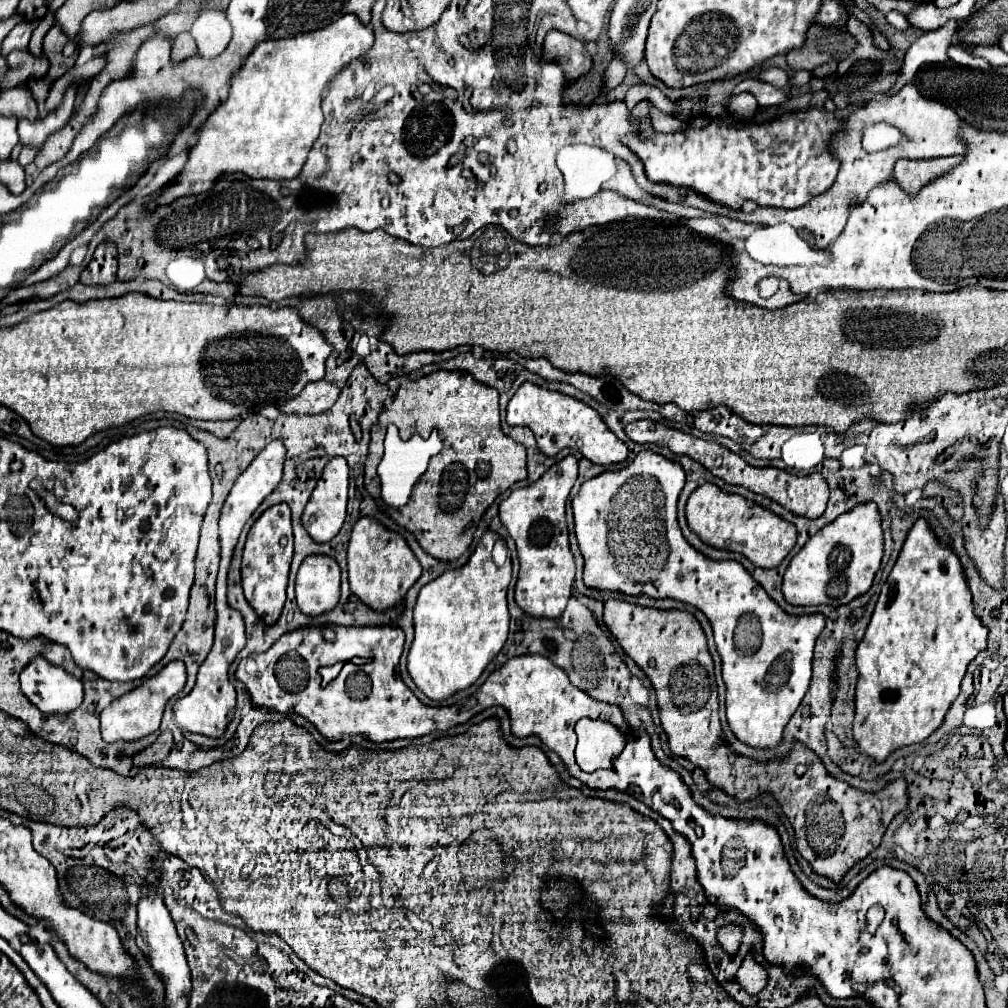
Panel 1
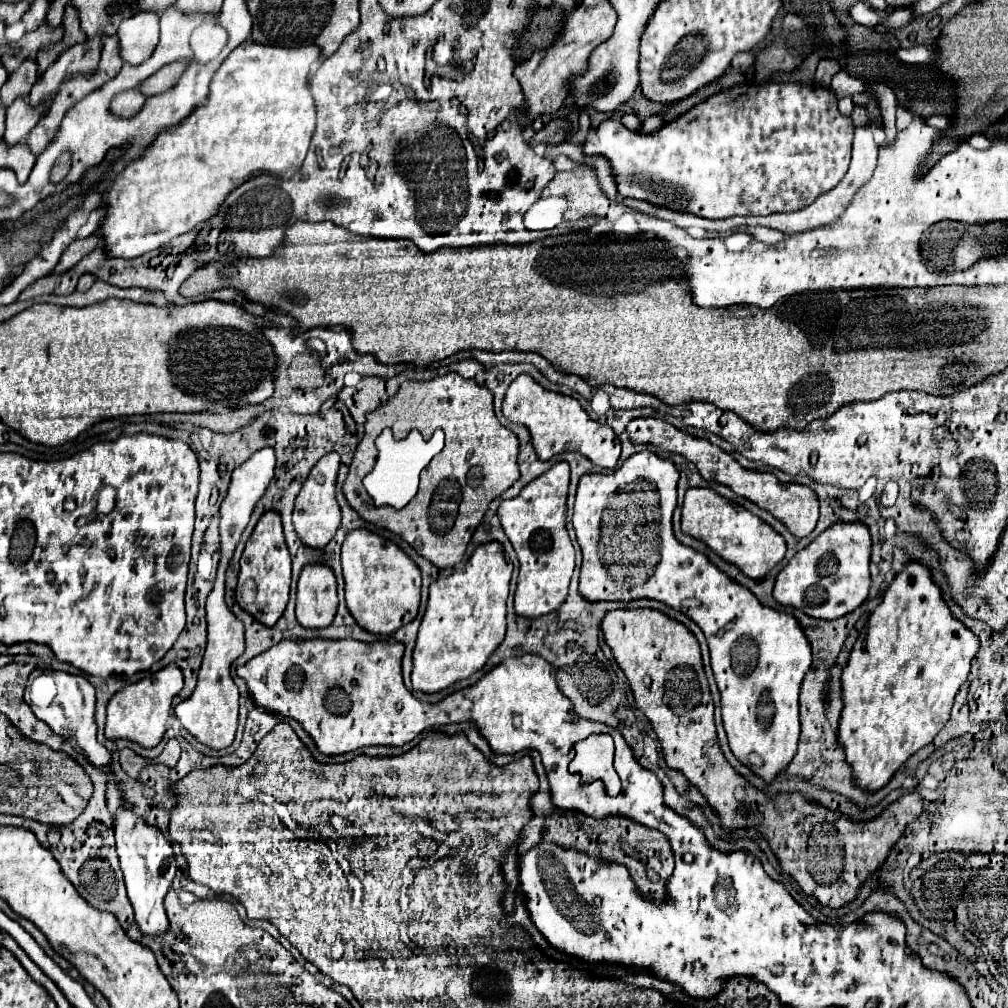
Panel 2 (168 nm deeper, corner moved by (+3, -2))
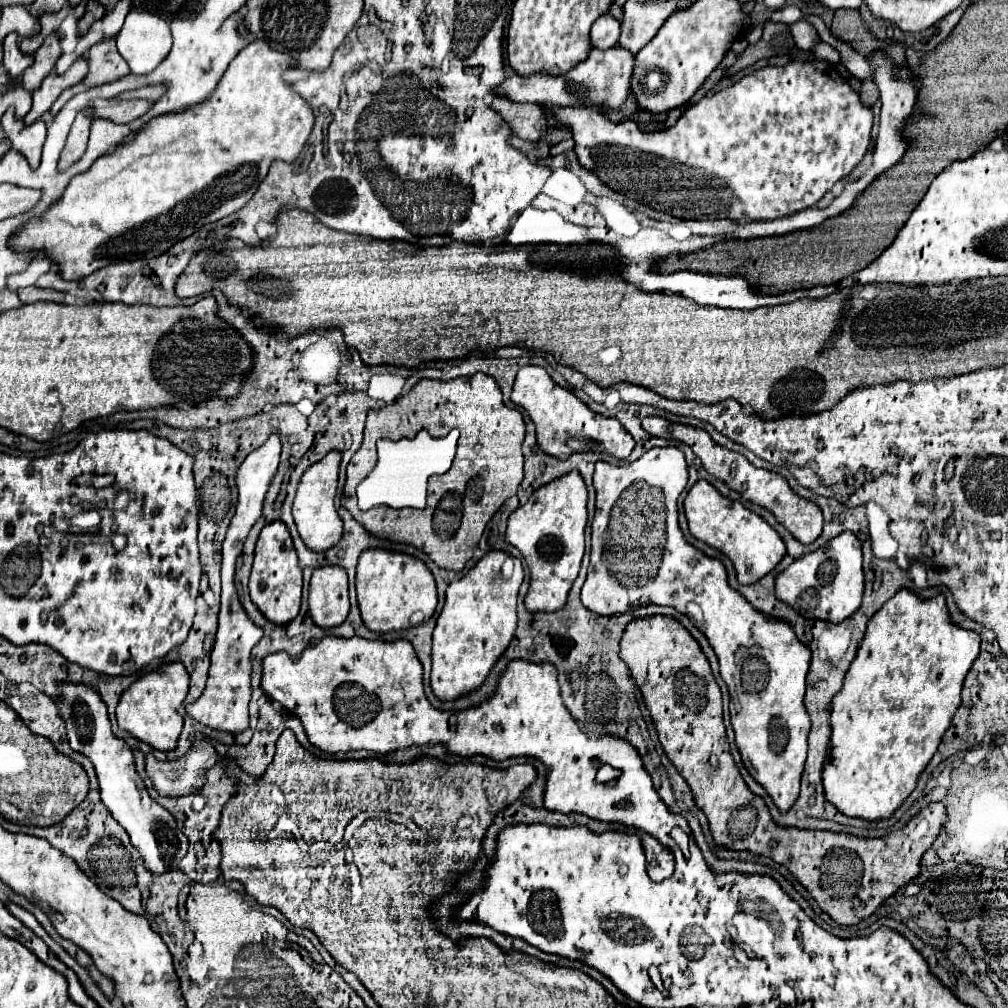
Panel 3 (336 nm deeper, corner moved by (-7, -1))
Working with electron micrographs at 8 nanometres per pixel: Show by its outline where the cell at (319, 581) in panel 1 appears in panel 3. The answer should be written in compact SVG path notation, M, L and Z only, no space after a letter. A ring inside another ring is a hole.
M318 567L310 579L310 617L318 627L336 627L348 617L348 577L338 567Z

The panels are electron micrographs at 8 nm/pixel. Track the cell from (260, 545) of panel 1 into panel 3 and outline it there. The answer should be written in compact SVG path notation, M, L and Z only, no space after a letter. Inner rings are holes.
M282 521L268 523L256 543L254 567L250 575L250 597L252 603L276 625L290 623L300 609L300 593L302 593L302 569L298 565L298 555L292 545L290 531Z

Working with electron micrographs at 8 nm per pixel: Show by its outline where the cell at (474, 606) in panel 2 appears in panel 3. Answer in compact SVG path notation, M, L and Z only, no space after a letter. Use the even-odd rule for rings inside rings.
M488 551L462 579L454 581L446 589L446 603L442 607L442 613L438 615L434 635L432 635L432 673L430 673L430 687L434 695L442 701L456 699L458 695L464 695L476 687L482 685L486 679L490 667L496 663L496 659L506 651L508 643L514 637L516 631L516 597L520 583L524 579L522 565L518 563L518 575L504 579L500 575L500 567L508 553L504 551Z

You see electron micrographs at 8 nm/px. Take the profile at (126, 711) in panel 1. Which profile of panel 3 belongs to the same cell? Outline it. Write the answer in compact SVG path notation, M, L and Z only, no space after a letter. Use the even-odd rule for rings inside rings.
M180 661L162 665L158 671L140 677L120 697L120 703L116 707L118 727L158 751L174 749L184 723L182 717L178 715L178 707L186 699L188 687L190 687L190 675Z

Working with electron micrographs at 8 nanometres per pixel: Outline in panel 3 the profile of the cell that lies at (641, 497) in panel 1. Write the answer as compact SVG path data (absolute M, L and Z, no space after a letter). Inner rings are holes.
M654 447L640 459L628 465L610 465L598 461L594 471L596 513L592 521L592 553L588 577L582 587L582 603L598 615L624 613L628 609L656 603L670 605L686 613L688 601L700 605L704 621L698 627L708 637L720 661L720 675L730 691L730 719L736 733L736 745L750 775L768 791L780 811L792 807L800 791L800 775L804 771L810 717L804 707L806 677L810 671L812 653L798 641L792 625L784 619L766 617L754 609L738 591L728 585L728 575L720 559L706 557L690 545L678 527L678 497L686 489L688 467L684 453L676 447Z

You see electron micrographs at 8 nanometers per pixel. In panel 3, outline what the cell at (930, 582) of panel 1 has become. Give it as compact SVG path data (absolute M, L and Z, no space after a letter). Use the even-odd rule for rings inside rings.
M898 589L898 593L892 599L888 599L882 605L882 609L870 619L870 625L868 625L868 631L866 631L866 635L864 635L864 639L860 643L858 655L856 655L856 659L852 661L852 665L850 665L850 669L846 673L844 687L838 691L838 695L832 701L830 755L828 755L828 761L824 765L824 773L822 773L824 775L822 783L824 783L824 795L826 795L826 799L832 805L836 805L848 817L862 817L866 821L876 821L876 819L890 817L892 811L896 807L900 807L900 803L912 793L912 789L914 789L914 785L918 781L918 775L924 771L924 767L928 765L928 761L936 753L936 747L940 745L944 733L952 725L952 719L954 719L956 711L962 705L964 679L966 679L966 675L968 675L968 671L970 671L970 667L972 667L972 663L976 661L978 655L980 655L980 635L974 633L974 631L964 631L962 627L958 627L950 619L950 613L948 613L948 607L946 607L946 597L942 593L938 593L932 599L922 599L922 597L918 597L910 589Z

